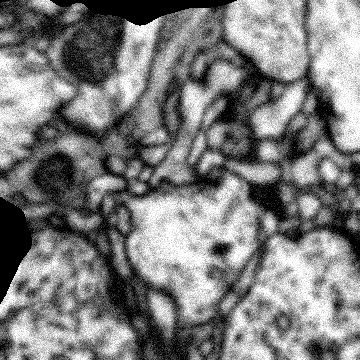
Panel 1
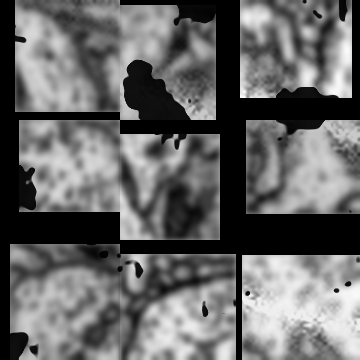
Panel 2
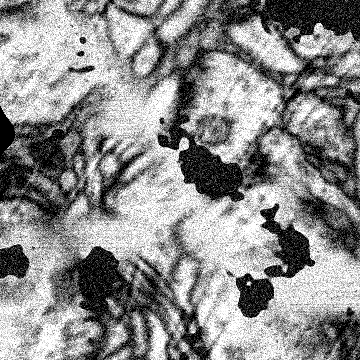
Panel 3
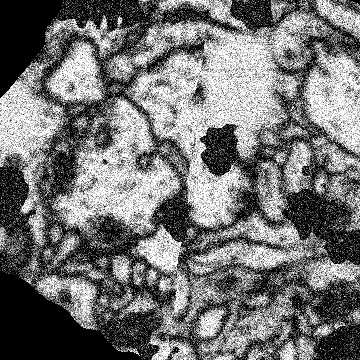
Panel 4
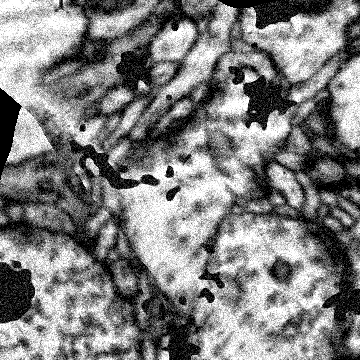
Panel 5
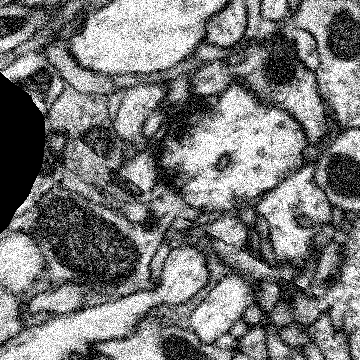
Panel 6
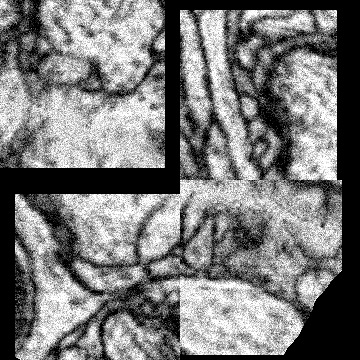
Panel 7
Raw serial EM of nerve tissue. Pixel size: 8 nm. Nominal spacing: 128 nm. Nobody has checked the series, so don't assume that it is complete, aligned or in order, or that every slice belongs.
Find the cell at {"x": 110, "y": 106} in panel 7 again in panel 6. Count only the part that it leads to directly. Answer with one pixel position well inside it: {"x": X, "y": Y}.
{"x": 267, "y": 146}

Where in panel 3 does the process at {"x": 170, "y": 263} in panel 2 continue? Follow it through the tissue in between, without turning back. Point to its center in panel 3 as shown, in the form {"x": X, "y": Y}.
{"x": 109, "y": 163}

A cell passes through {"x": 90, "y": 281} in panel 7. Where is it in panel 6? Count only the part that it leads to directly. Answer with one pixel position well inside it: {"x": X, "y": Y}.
{"x": 306, "y": 48}

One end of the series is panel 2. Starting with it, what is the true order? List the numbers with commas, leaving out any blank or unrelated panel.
2, 1, 5, 3, 7, 4, 6

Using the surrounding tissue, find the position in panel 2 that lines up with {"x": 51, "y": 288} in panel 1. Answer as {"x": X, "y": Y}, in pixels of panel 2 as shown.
{"x": 187, "y": 341}

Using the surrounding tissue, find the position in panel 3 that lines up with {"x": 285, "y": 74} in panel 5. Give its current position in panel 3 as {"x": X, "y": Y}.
{"x": 272, "y": 52}

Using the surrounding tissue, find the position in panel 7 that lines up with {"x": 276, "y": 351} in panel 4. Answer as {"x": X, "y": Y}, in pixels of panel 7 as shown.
{"x": 282, "y": 85}

